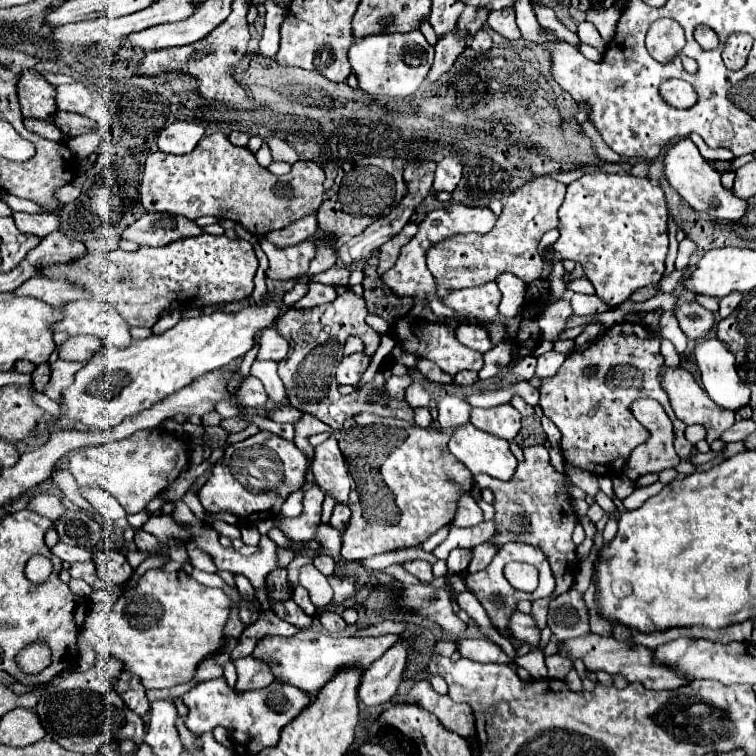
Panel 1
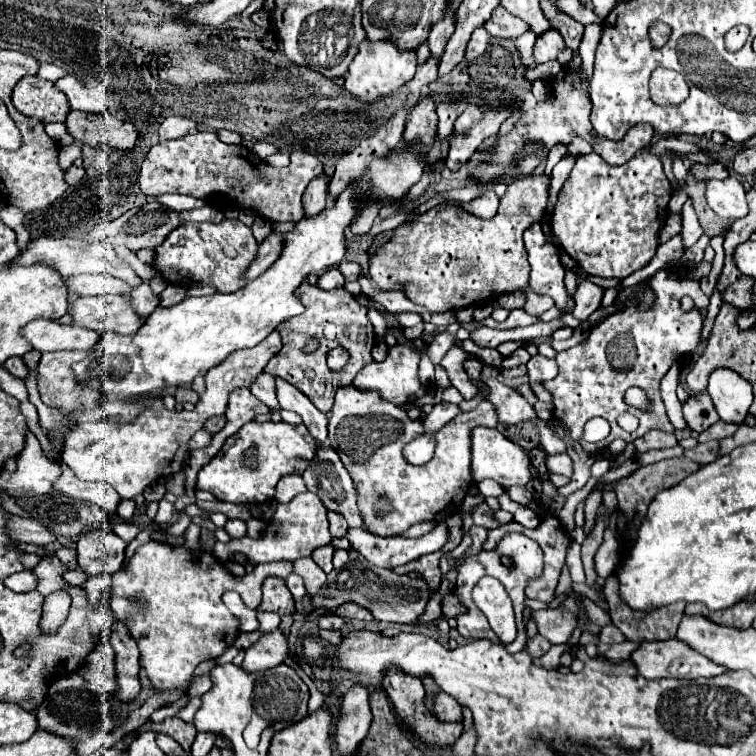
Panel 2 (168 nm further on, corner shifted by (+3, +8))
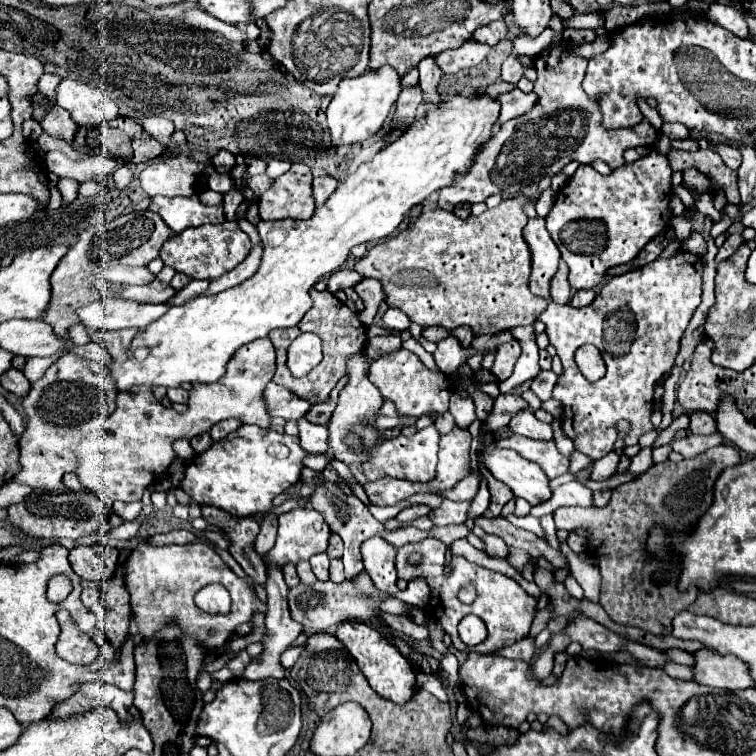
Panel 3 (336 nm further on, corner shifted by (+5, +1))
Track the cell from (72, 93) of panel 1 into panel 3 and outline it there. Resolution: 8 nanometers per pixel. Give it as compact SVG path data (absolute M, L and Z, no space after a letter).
M65 78L57 88L57 106L65 108L79 126L103 126L109 120L115 120L119 116L119 108L115 104L115 100L109 98L107 90L91 88L91 86L83 84L83 82L69 80L69 78Z

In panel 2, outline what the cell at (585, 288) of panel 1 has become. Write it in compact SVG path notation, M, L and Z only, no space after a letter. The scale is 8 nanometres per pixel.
M583 279L577 287L575 293L575 309L572 315L581 321L582 328L589 328L588 317L599 309L599 301L603 297L603 289L595 283L591 283L589 279Z

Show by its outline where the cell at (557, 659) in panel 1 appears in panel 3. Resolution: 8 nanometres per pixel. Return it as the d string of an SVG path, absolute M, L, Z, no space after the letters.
M525 638L525 640L519 640L515 644L509 644L507 648L501 648L497 652L493 652L497 656L505 656L505 658L511 658L511 660L525 660L525 662L531 662L535 658L535 644L531 638Z

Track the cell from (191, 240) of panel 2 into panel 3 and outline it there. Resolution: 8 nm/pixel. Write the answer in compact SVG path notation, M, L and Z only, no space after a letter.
M225 220L221 224L205 224L197 228L189 228L181 234L171 236L163 248L161 248L161 260L169 266L173 266L177 272L183 272L191 278L205 278L213 280L223 276L223 272L229 272L235 268L235 264L243 262L247 252L251 252L253 244L249 236L239 228L235 220Z

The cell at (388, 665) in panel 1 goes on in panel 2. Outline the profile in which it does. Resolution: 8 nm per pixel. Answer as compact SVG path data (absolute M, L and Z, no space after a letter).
M355 683L343 695L343 717L337 723L337 749L341 755L351 755L357 745L365 739L371 725L369 711L369 687L365 683Z

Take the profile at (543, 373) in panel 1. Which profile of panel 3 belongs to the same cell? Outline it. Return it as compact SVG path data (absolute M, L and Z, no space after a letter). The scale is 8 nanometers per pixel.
M547 370L547 372L541 372L537 378L533 378L531 382L531 390L533 394L539 398L539 400L549 400L551 398L551 392L553 392L553 386L557 384L557 376L553 370Z

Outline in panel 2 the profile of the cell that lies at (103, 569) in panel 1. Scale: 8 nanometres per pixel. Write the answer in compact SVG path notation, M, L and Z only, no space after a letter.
M95 529L79 537L77 541L77 561L87 575L101 575L121 569L125 561L127 543L119 539L113 531Z

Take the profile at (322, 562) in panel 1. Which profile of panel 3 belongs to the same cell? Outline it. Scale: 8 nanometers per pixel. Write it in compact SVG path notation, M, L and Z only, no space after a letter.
M315 554L311 556L309 562L317 580L329 580L329 556L327 554Z

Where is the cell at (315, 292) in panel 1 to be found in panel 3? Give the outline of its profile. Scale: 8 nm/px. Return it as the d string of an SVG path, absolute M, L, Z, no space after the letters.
M339 270L339 272L333 272L331 278L329 278L329 290L331 292L337 292L337 290L345 290L349 286L355 286L363 280L363 276L355 270Z

